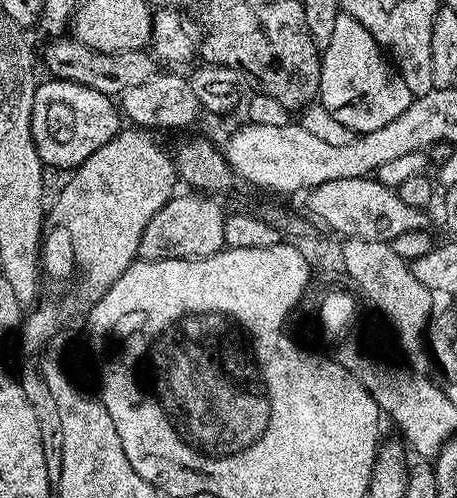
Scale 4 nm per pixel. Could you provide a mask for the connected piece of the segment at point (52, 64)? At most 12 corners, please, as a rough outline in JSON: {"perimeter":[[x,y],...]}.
{"perimeter":[[54,38],[40,60],[55,80],[111,98],[156,74],[149,51],[104,54]]}

